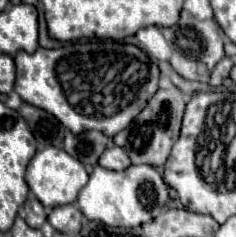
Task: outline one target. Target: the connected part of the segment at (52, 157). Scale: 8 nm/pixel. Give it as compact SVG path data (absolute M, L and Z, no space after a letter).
M51 145L45 147L43 151L35 153L35 157L27 165L27 173L25 173L25 181L27 181L29 189L43 203L45 209L53 209L53 207L59 207L59 205L75 203L77 195L85 187L87 179L89 177L87 177L87 171L85 171L81 161L73 159L67 151L63 151L59 147L51 147Z

